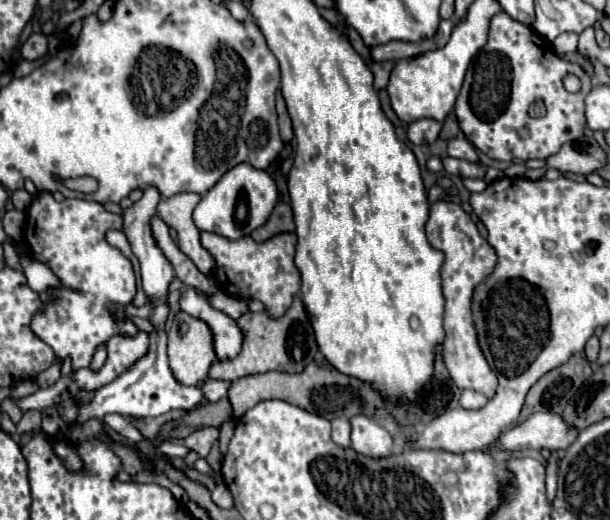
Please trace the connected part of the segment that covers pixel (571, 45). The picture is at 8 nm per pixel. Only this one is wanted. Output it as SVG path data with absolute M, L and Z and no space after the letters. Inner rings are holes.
M564 32L564 34L560 34L554 42L554 48L556 48L556 52L560 52L560 54L566 54L566 52L574 52L576 48L578 48L578 34L572 34L572 32Z

